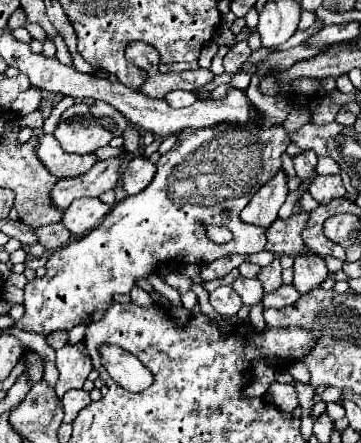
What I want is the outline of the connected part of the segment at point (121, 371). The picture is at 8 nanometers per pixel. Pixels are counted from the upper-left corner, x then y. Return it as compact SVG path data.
M118 345L100 347L100 357L110 377L126 391L140 393L154 383L154 375L142 365L142 361L138 361L132 353L124 351Z

